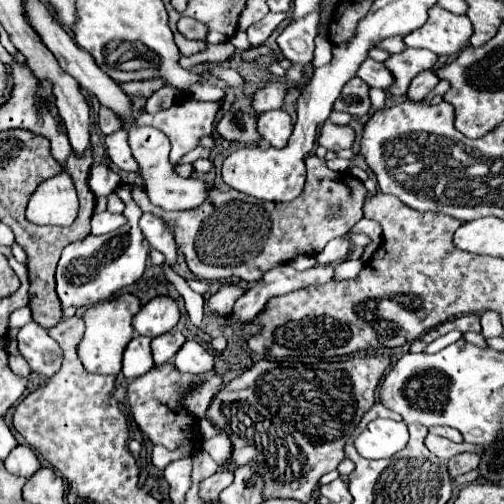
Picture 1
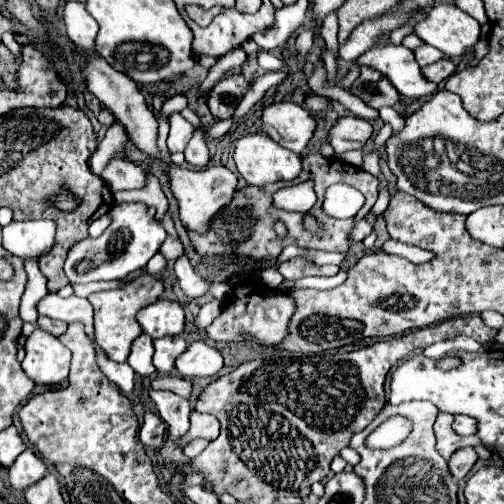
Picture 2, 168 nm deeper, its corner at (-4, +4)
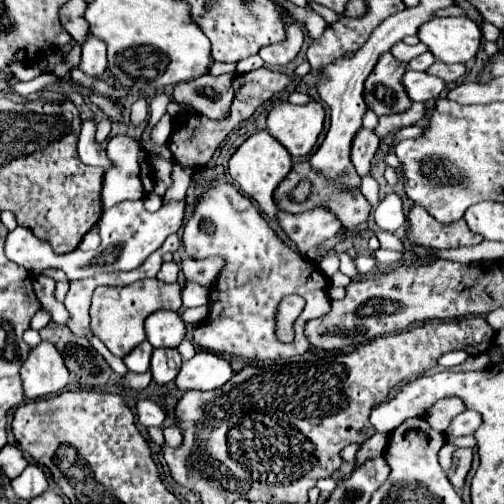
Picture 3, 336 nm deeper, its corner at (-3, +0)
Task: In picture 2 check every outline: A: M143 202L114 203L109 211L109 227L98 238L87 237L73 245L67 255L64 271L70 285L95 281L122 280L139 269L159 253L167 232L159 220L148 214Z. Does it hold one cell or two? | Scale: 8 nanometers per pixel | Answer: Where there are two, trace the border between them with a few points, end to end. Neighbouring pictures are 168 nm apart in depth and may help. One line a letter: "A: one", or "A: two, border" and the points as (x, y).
A: one

